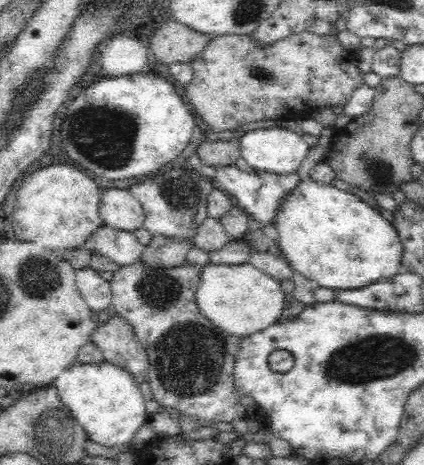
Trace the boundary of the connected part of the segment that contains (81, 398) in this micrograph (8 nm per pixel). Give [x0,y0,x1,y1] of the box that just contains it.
[51,362,147,448]

